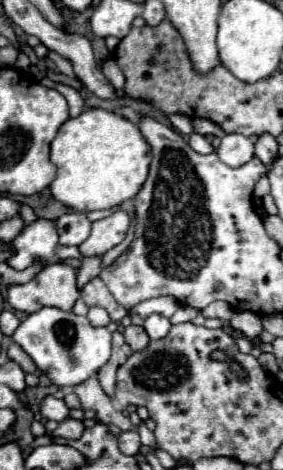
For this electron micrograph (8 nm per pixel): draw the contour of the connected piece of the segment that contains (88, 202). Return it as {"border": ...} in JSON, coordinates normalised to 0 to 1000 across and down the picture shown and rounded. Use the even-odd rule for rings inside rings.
{"border":[[[304,232],[212,270],[177,313],[177,338],[205,355],[198,381],[177,389],[191,423],[261,449],[339,449],[466,423],[523,377],[537,330],[481,262],[375,232]]]}

